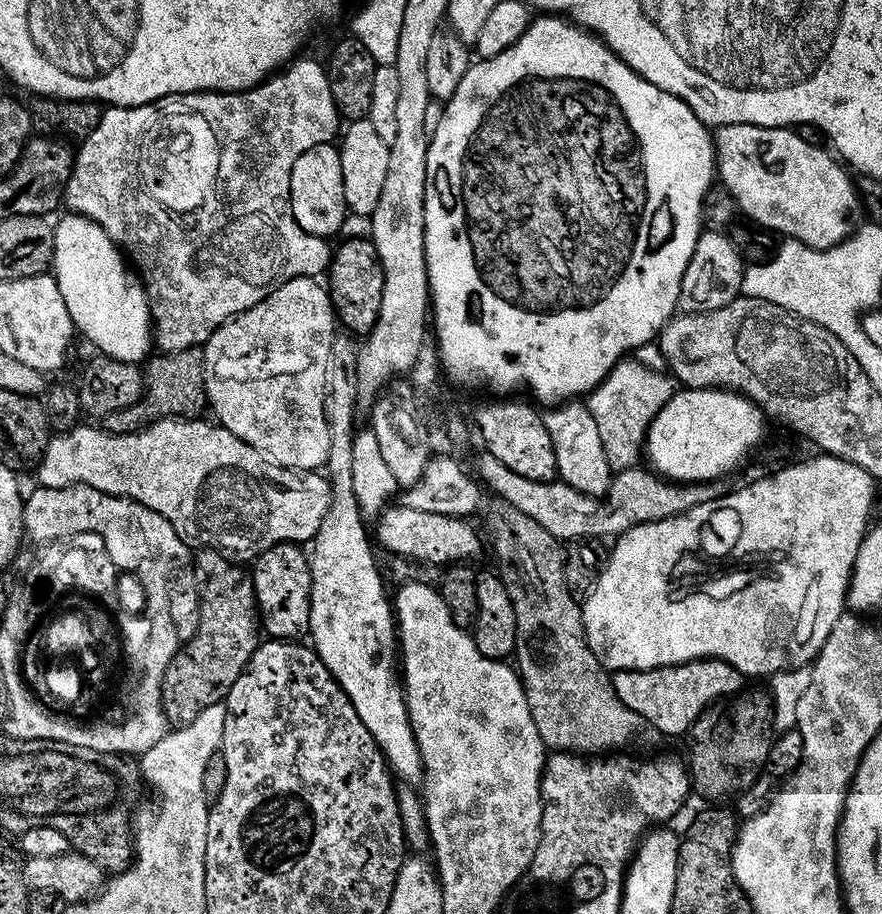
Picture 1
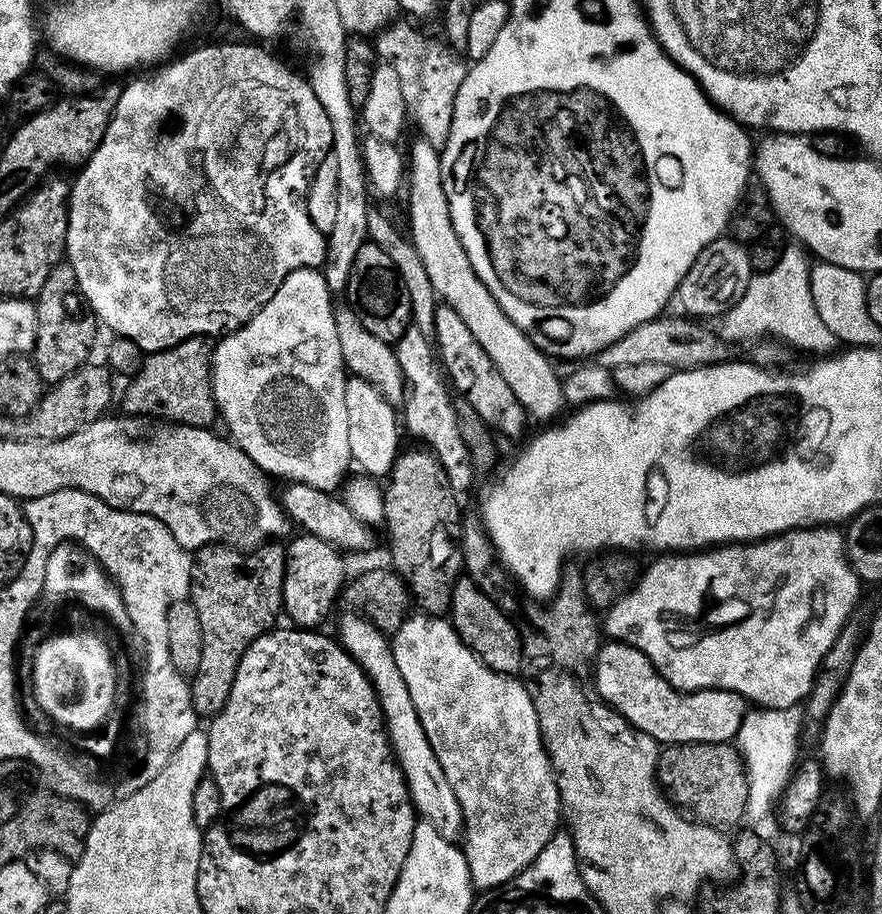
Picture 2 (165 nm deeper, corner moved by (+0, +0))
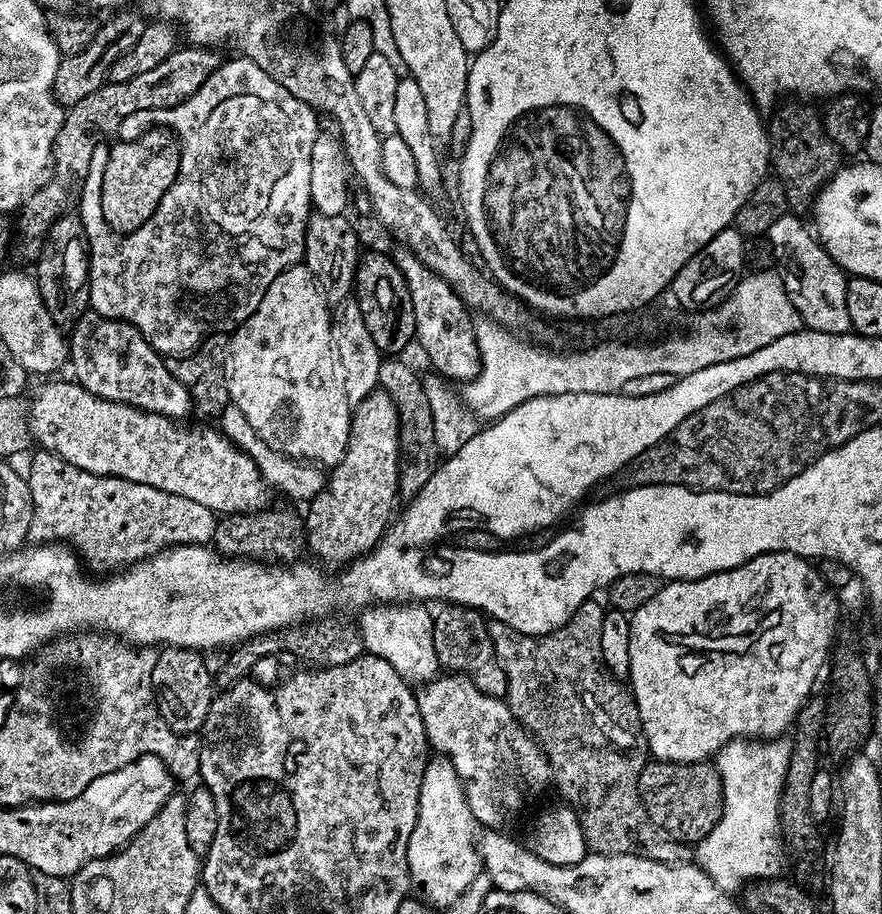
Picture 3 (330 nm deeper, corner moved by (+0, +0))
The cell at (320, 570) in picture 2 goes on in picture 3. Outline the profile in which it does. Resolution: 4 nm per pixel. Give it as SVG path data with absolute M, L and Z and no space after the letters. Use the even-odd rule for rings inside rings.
M386 391L372 392L365 400L361 400L353 411L346 454L327 477L322 491L307 505L308 512L306 511L304 516L307 551L312 551L321 565L329 564L332 568L341 567L340 569L351 565L353 560L368 555L380 543L380 539L393 523L392 507L398 503L399 493L399 430L400 415Z

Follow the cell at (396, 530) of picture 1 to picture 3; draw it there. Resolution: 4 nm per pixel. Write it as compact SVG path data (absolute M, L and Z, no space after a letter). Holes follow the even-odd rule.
M72 378L42 385L32 404L30 400L28 408L28 431L32 433L33 441L43 451L51 452L70 466L78 466L90 474L117 476L130 482L154 486L158 490L202 502L202 506L217 514L265 511L269 507L270 485L256 463L215 427L187 428L186 425L171 416L141 412L139 408L132 408L128 404L98 398Z

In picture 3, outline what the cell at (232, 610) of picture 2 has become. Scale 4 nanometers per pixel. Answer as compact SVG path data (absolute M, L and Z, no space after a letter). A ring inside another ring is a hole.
M238 512L228 514L212 535L215 551L225 558L255 558L260 562L292 562L306 544L304 516L296 512Z

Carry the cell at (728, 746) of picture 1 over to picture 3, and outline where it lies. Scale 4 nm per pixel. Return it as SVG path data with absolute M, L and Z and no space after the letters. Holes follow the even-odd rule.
M649 759L642 774L638 774L638 794L656 831L685 846L699 844L710 830L714 830L724 805L722 782L712 762L671 764Z

